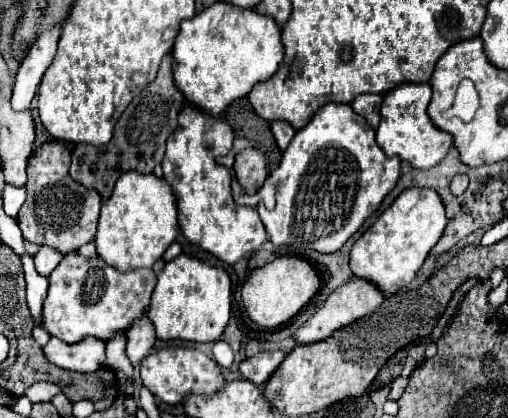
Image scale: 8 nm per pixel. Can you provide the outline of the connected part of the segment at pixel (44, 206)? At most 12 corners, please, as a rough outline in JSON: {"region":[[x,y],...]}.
{"region":[[71,149],[29,157],[23,239],[67,255],[95,237],[101,197]]}

